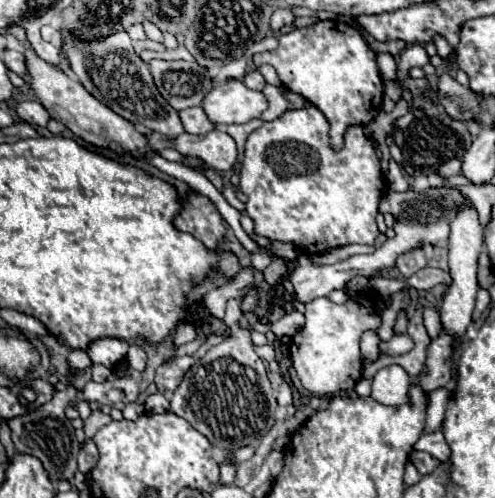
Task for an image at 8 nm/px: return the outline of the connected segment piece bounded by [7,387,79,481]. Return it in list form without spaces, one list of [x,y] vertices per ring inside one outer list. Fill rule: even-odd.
[[[75,387],[55,391],[53,399],[49,403],[41,405],[37,411],[31,411],[29,415],[21,415],[17,419],[7,421],[13,431],[13,443],[15,443],[17,453],[37,457],[43,463],[43,469],[47,471],[51,481],[59,481],[59,479],[69,481],[77,473],[79,441],[75,437],[75,429],[73,429],[71,421],[65,417],[65,409],[75,399],[75,395],[77,395]]]

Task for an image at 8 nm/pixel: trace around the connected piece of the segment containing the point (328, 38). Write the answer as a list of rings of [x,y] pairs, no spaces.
[[[317,21],[311,27],[293,29],[287,35],[279,35],[277,49],[257,53],[253,59],[257,67],[263,63],[273,65],[289,91],[311,101],[327,117],[333,149],[341,149],[343,133],[349,125],[367,125],[381,111],[383,81],[375,53],[353,25],[343,21]]]

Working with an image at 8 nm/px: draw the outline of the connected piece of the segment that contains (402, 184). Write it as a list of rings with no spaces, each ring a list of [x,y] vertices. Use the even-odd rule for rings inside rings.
[[[393,159],[389,161],[389,172],[386,175],[386,183],[390,190],[396,192],[405,192],[409,189],[401,168]]]

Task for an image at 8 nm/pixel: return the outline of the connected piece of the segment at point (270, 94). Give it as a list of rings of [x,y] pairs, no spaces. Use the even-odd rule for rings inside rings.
[[[267,85],[267,87],[263,89],[263,93],[265,93],[267,101],[269,101],[269,109],[261,115],[263,121],[275,121],[277,117],[281,117],[285,111],[291,109],[291,103],[289,103],[281,93],[279,93],[277,87]]]

